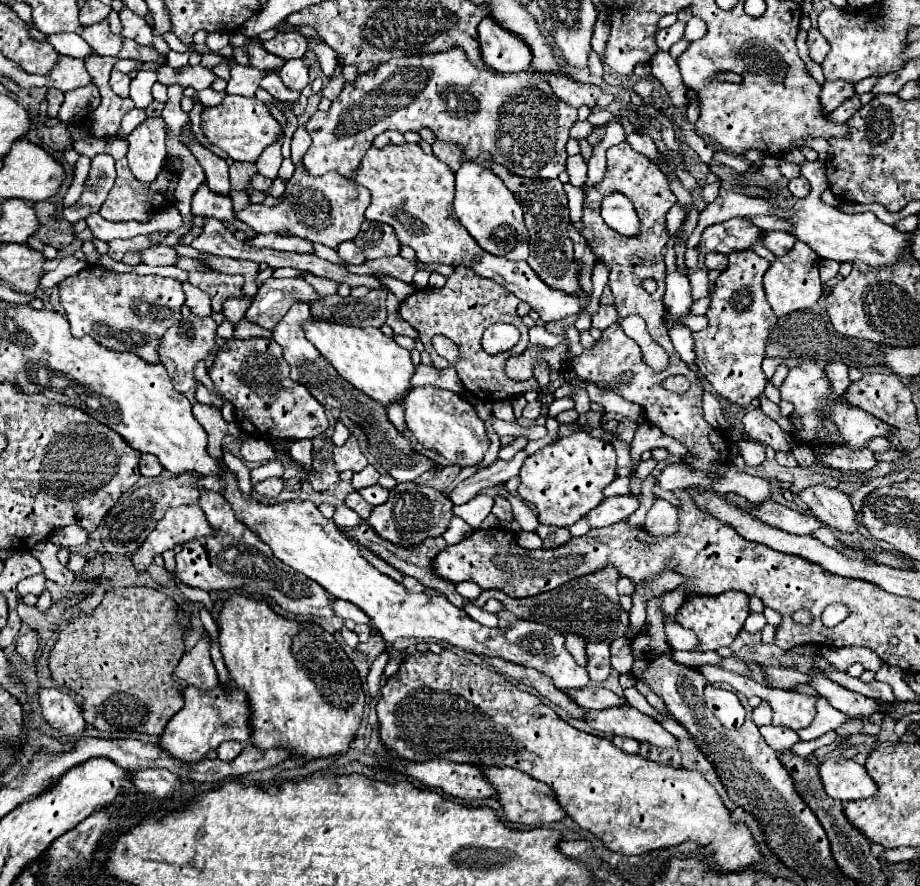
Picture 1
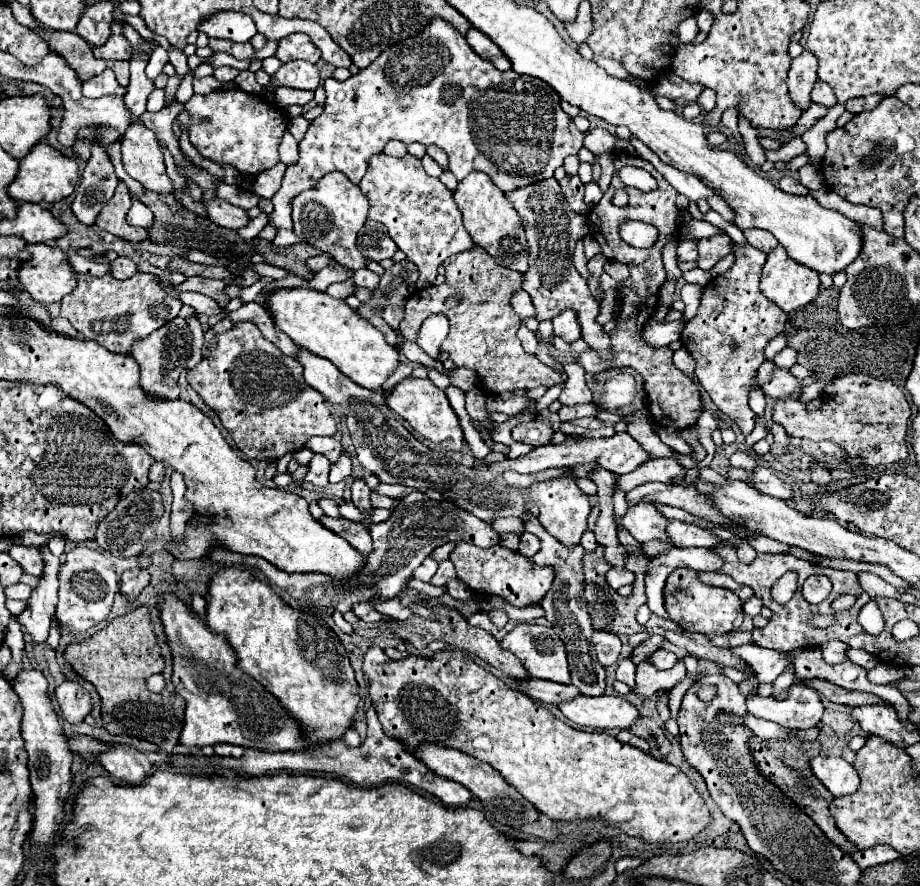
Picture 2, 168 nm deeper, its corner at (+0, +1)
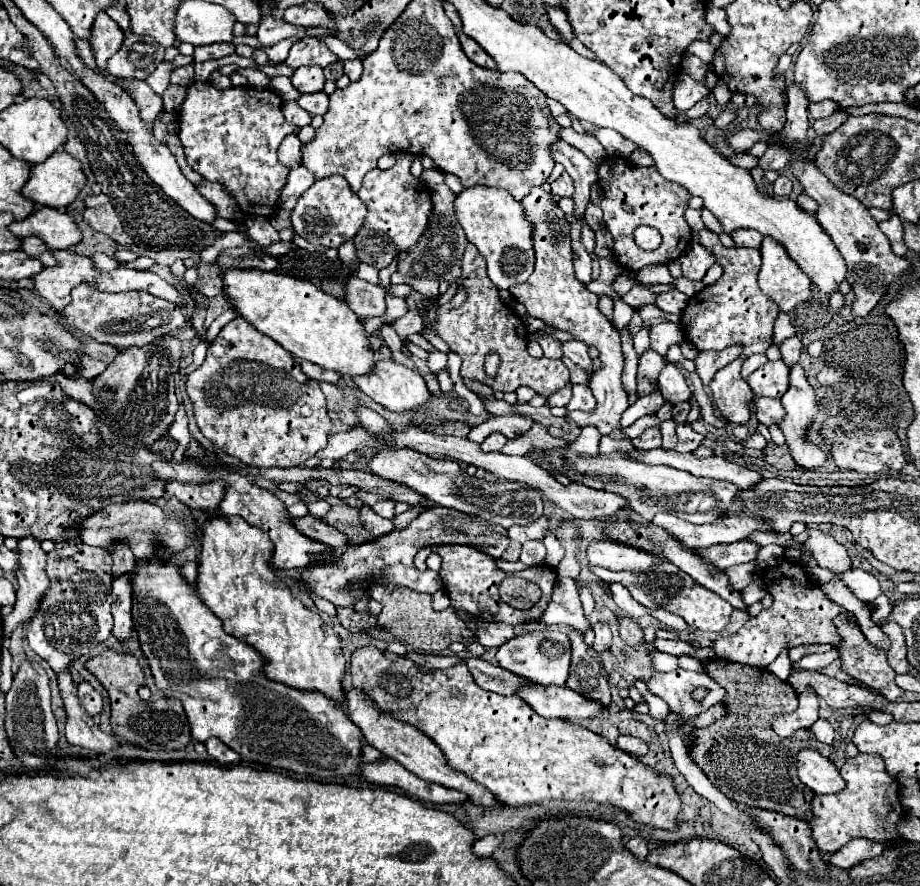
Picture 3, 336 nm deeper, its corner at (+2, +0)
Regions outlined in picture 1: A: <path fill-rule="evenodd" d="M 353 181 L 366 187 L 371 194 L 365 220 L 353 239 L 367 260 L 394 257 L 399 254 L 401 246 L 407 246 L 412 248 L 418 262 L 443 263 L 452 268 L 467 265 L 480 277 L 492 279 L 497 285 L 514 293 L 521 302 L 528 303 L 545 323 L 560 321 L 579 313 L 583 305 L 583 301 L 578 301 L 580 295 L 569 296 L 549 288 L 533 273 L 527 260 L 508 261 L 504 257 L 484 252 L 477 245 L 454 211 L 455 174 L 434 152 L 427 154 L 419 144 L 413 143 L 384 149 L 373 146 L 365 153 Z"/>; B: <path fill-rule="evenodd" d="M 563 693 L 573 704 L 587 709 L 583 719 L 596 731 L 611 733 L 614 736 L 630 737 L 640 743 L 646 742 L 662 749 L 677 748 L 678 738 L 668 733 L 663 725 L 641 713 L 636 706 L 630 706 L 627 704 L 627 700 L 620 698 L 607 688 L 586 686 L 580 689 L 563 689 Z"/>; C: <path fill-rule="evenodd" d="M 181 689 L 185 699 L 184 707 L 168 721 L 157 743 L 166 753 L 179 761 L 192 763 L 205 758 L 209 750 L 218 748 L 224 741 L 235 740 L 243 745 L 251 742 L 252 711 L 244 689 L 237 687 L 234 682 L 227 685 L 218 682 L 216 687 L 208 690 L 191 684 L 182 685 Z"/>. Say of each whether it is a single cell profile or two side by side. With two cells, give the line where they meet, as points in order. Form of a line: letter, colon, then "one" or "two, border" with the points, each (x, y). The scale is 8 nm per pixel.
A: two, border (365, 220), (378, 220), (386, 223), (393, 230), (401, 245)
B: two, border (626, 704), (606, 708), (587, 710)
C: one

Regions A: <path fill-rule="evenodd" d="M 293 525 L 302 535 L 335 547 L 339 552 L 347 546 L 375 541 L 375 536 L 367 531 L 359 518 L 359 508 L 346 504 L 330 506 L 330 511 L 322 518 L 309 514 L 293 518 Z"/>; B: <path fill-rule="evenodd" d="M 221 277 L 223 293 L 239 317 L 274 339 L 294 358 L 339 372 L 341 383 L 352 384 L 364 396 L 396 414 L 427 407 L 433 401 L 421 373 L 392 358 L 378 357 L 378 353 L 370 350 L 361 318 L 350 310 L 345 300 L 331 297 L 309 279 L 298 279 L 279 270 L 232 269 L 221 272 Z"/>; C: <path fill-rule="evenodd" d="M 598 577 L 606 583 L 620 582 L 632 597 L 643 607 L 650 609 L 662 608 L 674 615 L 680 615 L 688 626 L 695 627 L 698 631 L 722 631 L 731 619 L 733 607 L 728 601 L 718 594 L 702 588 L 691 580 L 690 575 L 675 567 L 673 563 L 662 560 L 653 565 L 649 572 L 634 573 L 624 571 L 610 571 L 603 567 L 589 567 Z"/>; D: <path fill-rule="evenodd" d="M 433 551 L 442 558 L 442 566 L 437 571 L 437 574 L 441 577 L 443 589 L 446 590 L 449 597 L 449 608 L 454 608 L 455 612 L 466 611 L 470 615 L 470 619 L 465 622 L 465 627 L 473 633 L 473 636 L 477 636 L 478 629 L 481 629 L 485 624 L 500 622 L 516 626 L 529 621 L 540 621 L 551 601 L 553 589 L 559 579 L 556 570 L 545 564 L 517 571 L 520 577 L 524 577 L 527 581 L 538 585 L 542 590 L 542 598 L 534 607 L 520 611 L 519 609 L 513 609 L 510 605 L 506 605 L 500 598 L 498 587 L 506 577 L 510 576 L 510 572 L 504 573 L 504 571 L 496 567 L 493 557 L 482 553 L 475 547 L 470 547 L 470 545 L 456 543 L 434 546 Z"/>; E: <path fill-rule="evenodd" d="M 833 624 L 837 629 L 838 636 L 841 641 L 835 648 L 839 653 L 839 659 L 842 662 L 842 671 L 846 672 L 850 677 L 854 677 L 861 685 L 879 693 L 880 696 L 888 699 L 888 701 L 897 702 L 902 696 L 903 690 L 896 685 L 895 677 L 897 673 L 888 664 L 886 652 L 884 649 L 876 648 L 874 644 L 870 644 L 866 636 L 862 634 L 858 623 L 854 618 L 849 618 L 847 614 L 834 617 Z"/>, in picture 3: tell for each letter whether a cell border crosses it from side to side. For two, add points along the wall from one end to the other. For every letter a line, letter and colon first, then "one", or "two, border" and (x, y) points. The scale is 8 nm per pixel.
A: two, border (321, 520), (339, 530), (346, 537), (348, 545)
B: two, border (378, 357), (371, 369), (361, 375), (355, 375), (351, 379), (352, 383)
C: one
D: one
E: one

